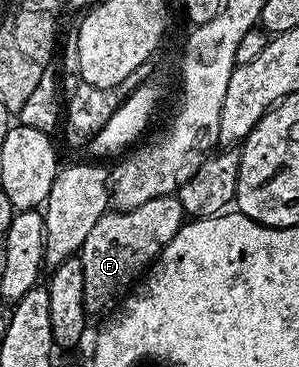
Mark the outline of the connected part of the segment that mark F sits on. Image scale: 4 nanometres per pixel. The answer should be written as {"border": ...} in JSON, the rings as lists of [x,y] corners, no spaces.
{"border":[[[176,195],[151,198],[151,202],[135,206],[135,210],[106,211],[99,222],[95,222],[91,234],[87,234],[87,242],[83,242],[79,253],[83,262],[83,302],[86,313],[90,317],[100,312],[108,313],[119,298],[124,297],[148,272],[167,242],[175,238],[186,220],[185,211]]]}

